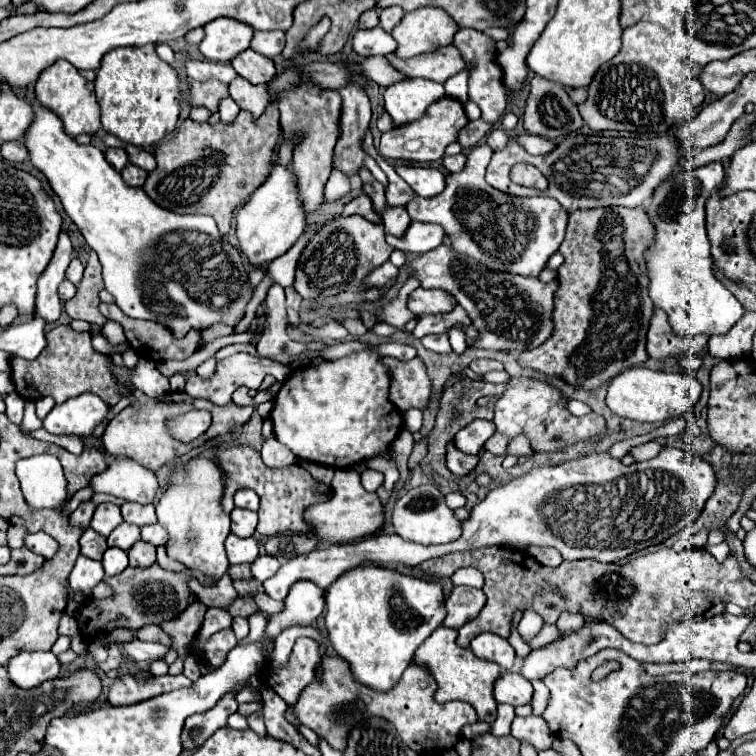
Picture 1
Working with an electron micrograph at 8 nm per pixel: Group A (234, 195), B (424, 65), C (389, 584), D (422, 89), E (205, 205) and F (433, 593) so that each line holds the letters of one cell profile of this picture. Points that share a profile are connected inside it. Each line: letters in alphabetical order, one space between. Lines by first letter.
A E
B
C F
D

